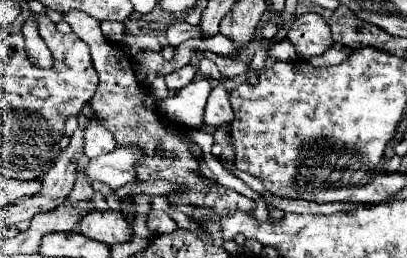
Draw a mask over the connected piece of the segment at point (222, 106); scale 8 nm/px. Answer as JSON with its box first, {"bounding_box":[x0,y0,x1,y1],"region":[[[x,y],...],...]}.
{"bounding_box":[205,81,233,127],"region":[[[213,81],[213,91],[207,99],[205,107],[205,125],[211,127],[223,127],[231,125],[233,121],[233,109],[229,105],[229,93],[223,87],[223,81]]]}

